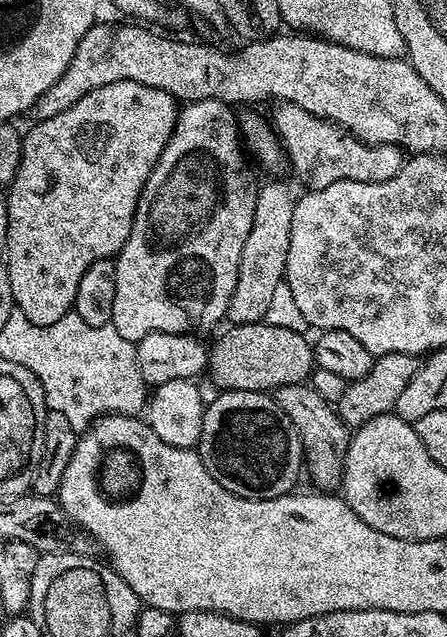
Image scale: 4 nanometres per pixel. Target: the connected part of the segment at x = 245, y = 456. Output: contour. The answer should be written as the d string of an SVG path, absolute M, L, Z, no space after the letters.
M225 389L215 394L217 397L210 400L204 406L204 418L202 419L201 435L198 442L198 452L206 471L214 475L226 491L238 495L242 499L278 499L293 492L296 476L302 473L302 450L300 437L296 428L290 423L290 419L276 402L275 396L267 392L238 391L237 389Z

